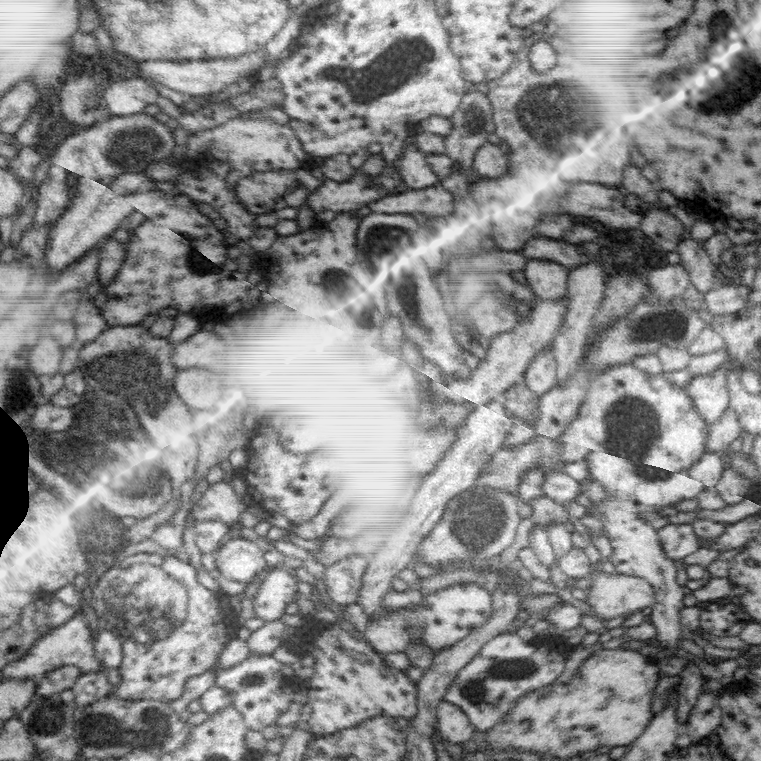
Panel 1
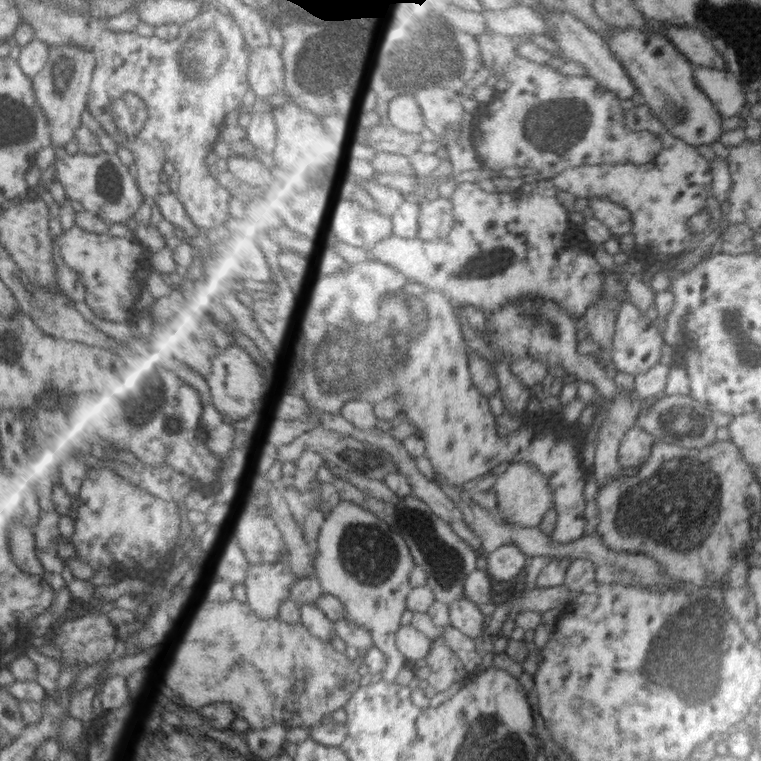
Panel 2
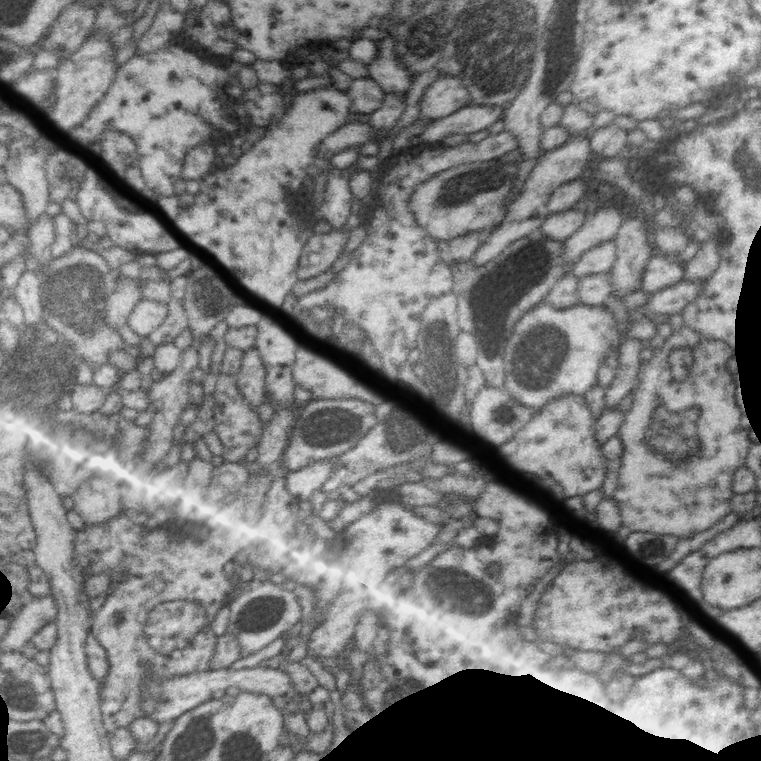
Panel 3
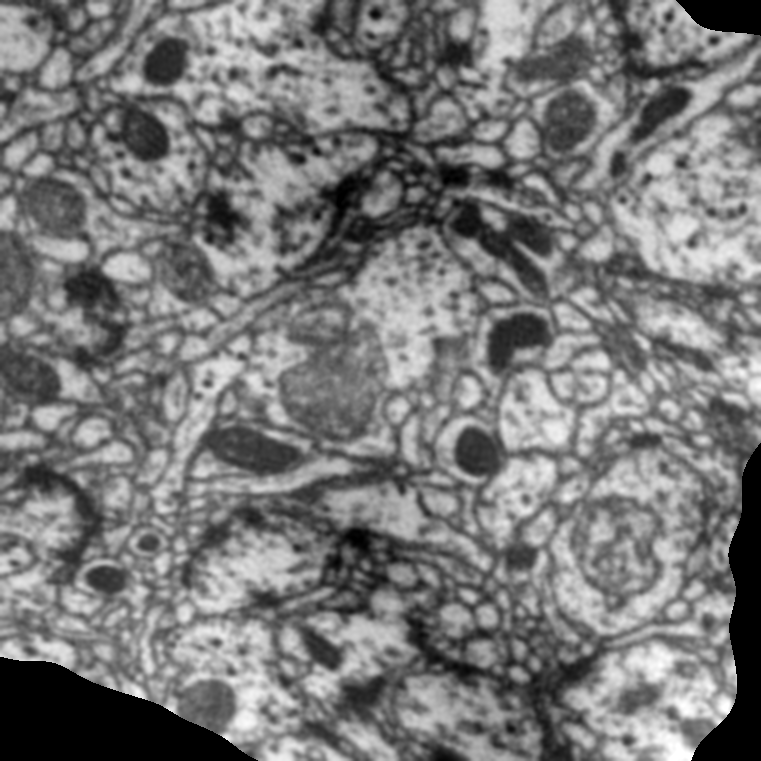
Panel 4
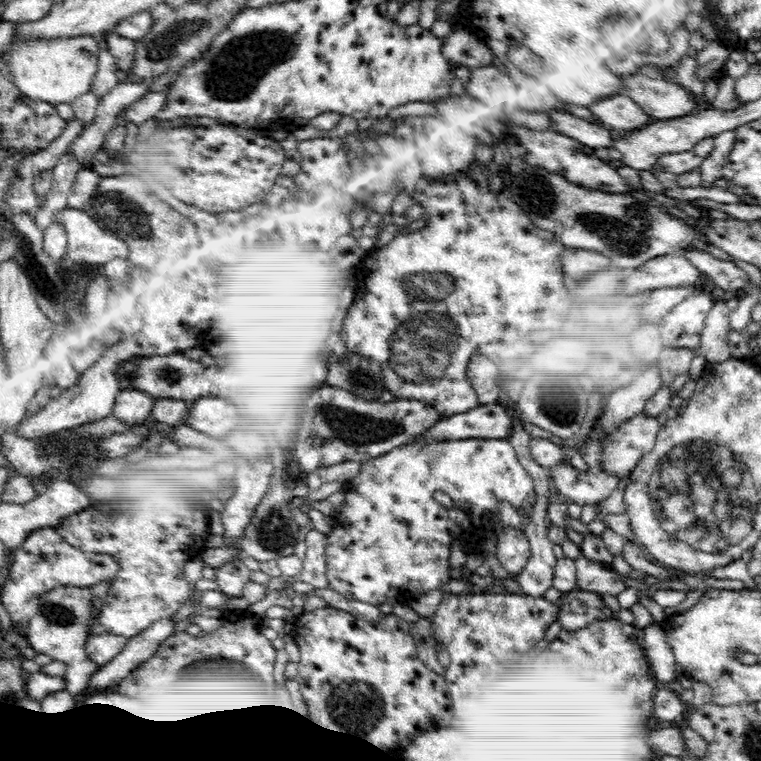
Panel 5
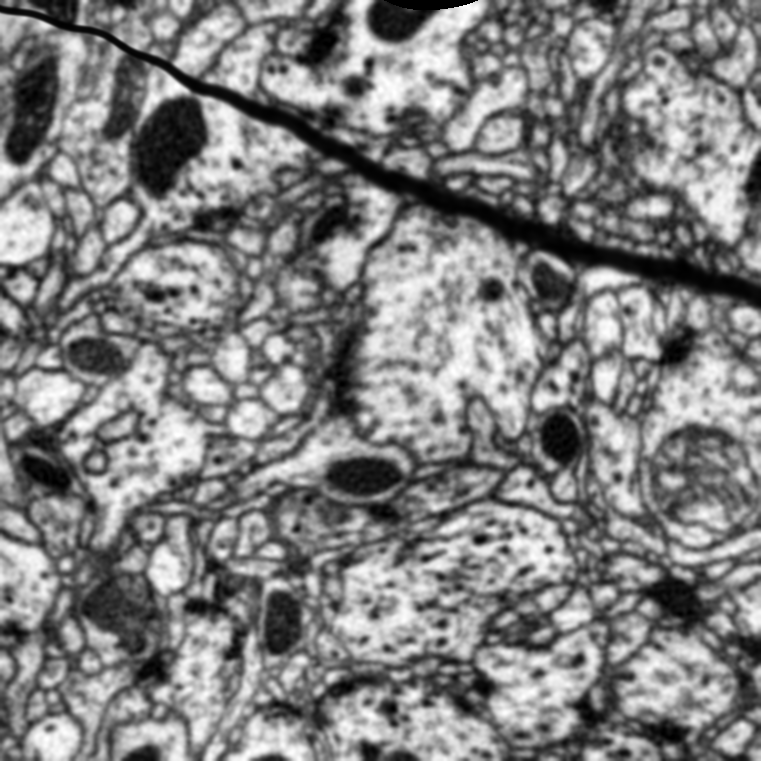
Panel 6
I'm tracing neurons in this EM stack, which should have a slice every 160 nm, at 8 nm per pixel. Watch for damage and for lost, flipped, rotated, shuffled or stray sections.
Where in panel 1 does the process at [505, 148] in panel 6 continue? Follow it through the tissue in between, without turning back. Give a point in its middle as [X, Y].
[491, 161]

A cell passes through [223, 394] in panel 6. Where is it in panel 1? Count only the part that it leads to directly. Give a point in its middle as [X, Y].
[199, 389]

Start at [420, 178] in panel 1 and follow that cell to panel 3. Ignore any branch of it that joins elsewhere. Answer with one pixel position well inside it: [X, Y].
[239, 265]

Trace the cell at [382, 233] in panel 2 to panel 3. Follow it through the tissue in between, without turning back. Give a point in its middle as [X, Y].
[252, 376]

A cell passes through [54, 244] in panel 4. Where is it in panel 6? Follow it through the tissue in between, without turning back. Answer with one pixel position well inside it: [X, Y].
[50, 397]

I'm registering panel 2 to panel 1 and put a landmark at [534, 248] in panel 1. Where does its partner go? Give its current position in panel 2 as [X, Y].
[521, 482]

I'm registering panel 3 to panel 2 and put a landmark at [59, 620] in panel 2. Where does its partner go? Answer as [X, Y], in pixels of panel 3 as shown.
[680, 667]

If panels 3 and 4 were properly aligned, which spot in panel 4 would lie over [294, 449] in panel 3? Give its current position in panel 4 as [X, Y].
[198, 456]

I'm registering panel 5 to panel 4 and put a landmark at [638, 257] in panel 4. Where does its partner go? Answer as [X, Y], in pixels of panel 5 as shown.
[742, 204]

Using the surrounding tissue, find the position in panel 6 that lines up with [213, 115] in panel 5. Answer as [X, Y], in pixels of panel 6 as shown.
[151, 226]

